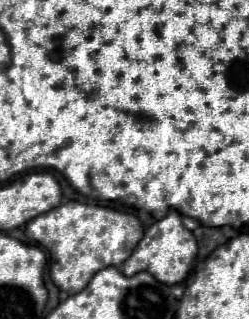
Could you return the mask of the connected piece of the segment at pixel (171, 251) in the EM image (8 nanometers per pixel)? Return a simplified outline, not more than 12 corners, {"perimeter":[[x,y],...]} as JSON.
{"perimeter":[[171,209],[123,263],[127,277],[147,271],[183,283],[197,255],[195,235]]}

